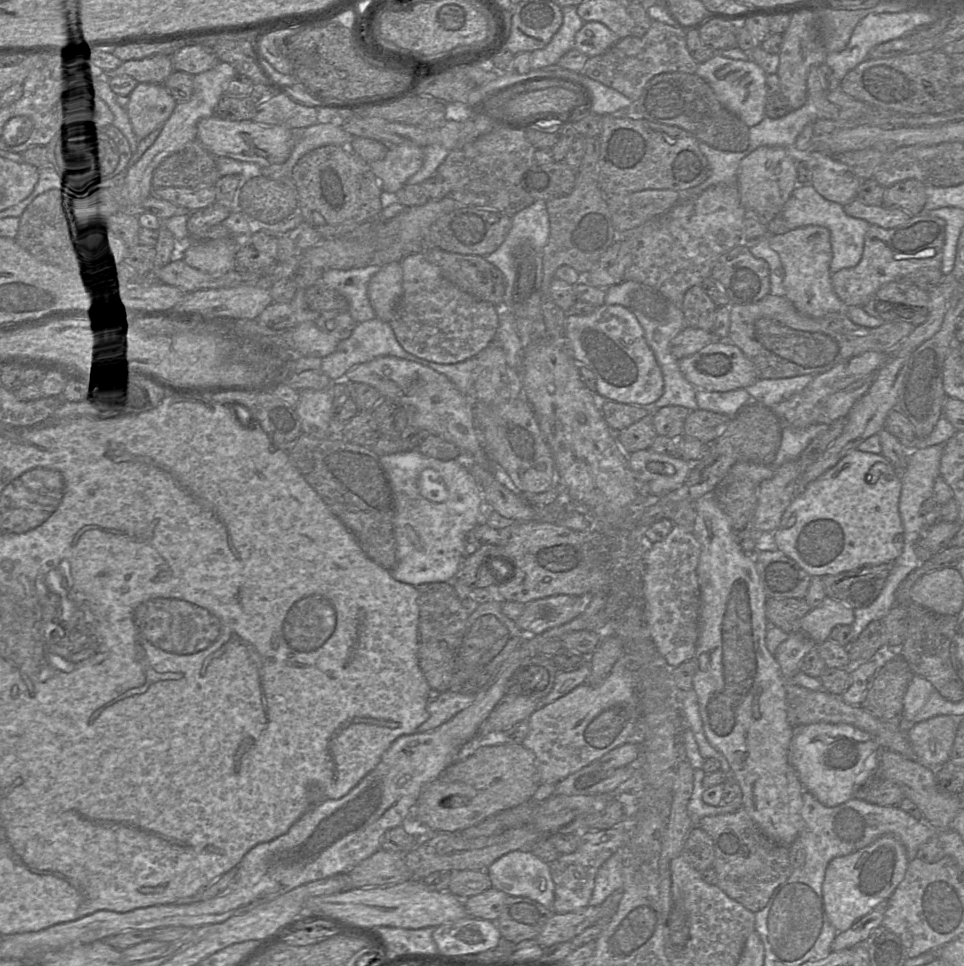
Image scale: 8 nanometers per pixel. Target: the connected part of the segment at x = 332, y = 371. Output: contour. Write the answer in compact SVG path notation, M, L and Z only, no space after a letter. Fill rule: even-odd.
M376 317L374 319L357 323L351 335L340 341L336 350L325 357L299 357L290 360L287 364L290 374L296 374L305 370L320 371L327 376L332 382L344 380L346 372L357 364L367 362L382 356L395 356L410 361L418 362L424 365L424 362L436 364L436 362L424 360L414 354L407 352L396 339L396 336L389 323L382 321Z

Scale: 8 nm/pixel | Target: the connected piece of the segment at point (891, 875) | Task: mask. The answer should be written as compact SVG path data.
M885 834L868 846L832 859L823 882L823 899L828 919L837 932L848 930L880 904L886 904L903 880L908 866L906 849L897 837Z

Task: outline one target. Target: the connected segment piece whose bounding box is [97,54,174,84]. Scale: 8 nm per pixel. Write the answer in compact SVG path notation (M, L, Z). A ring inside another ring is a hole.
M155 54L141 60L125 61L118 68L97 77L112 79L127 75L134 78L138 83L164 84L173 72L171 56Z

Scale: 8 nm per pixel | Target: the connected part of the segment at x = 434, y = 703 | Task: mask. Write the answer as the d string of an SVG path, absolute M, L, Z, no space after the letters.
M457 691L435 693L428 703L428 718L418 728L418 732L434 729L451 720L459 712L468 708L475 695Z

